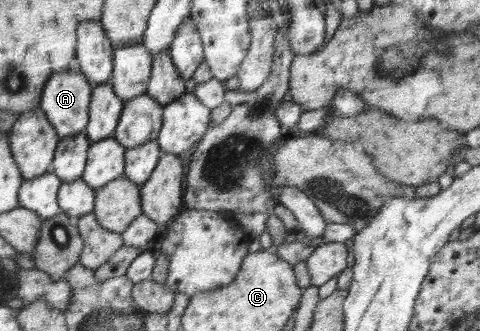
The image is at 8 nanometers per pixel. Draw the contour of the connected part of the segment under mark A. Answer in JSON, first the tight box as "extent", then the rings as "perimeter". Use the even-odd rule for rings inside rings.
{"extent":[38,73,92,139],"perimeter":[[[80,73],[51,76],[52,83],[43,87],[44,103],[39,103],[38,107],[46,112],[60,139],[72,137],[87,127],[92,87]]]}

